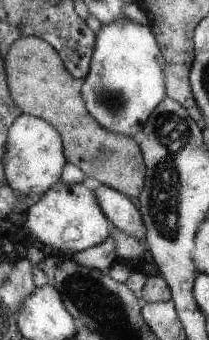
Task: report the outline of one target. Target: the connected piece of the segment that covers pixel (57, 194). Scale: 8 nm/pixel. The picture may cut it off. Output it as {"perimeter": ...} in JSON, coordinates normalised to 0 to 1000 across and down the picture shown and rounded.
{"perimeter":[[[421,529],[373,541],[292,535],[287,547],[249,550],[115,626],[115,644],[134,691],[187,724],[278,753],[321,753],[325,762],[383,738],[498,718],[536,674],[526,644],[459,594],[455,568],[431,556]]]}

